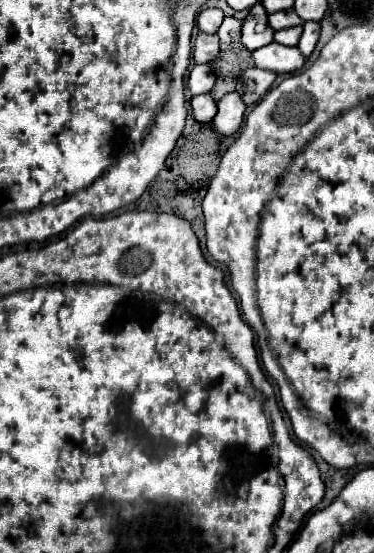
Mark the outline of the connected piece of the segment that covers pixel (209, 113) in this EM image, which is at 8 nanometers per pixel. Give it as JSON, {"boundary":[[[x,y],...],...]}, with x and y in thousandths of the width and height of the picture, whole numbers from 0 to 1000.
{"boundary":[[[532,170],[532,174],[511,177],[511,199],[516,199],[516,213],[527,221],[559,224],[580,206],[580,188],[564,170]]]}

